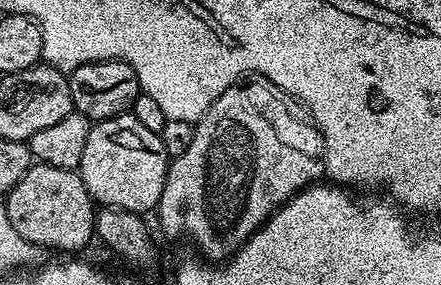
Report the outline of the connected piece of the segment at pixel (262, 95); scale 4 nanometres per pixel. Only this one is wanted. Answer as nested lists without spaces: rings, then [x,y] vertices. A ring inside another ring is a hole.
[[[246,77],[237,83],[233,83],[227,91],[206,110],[206,114],[198,120],[192,145],[188,145],[188,150],[180,153],[180,157],[171,159],[170,167],[166,170],[166,180],[164,181],[164,193],[160,193],[160,201],[156,208],[158,223],[162,226],[162,231],[166,235],[171,235],[174,239],[191,239],[198,246],[197,254],[210,261],[226,261],[230,256],[235,255],[255,233],[262,228],[263,223],[274,214],[278,208],[283,207],[293,195],[299,191],[306,190],[307,187],[317,184],[318,178],[326,175],[326,142],[318,131],[318,126],[314,124],[309,111],[293,99],[284,89],[272,85],[272,81],[261,77]]]

